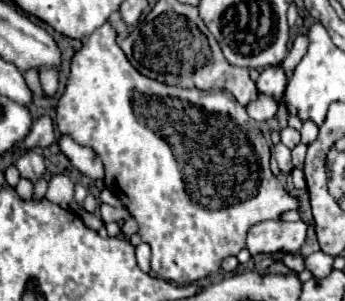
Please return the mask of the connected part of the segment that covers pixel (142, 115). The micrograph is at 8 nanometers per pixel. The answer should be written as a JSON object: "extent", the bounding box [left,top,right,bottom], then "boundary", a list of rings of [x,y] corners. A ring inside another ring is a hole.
{"extent":[56,22,300,284],"boundary":[[[106,22],[102,28],[92,32],[88,38],[82,40],[82,50],[78,50],[72,58],[72,72],[66,84],[66,92],[62,94],[58,108],[56,108],[56,126],[62,134],[70,134],[78,144],[94,148],[94,152],[102,158],[104,162],[104,182],[106,188],[112,190],[112,194],[128,208],[132,218],[138,222],[138,234],[142,236],[144,242],[150,244],[152,248],[152,270],[156,276],[174,282],[174,284],[190,284],[196,282],[220,268],[220,262],[226,256],[236,256],[244,248],[244,240],[248,234],[248,228],[254,226],[256,222],[262,220],[274,220],[286,210],[298,210],[300,200],[286,192],[286,188],[278,182],[278,178],[270,170],[270,148],[260,132],[260,128],[250,120],[246,108],[238,102],[234,102],[232,94],[226,94],[226,90],[198,90],[198,88],[182,88],[182,86],[168,86],[164,82],[146,78],[134,66],[128,62],[126,54],[122,48],[116,44],[116,32]]]}

